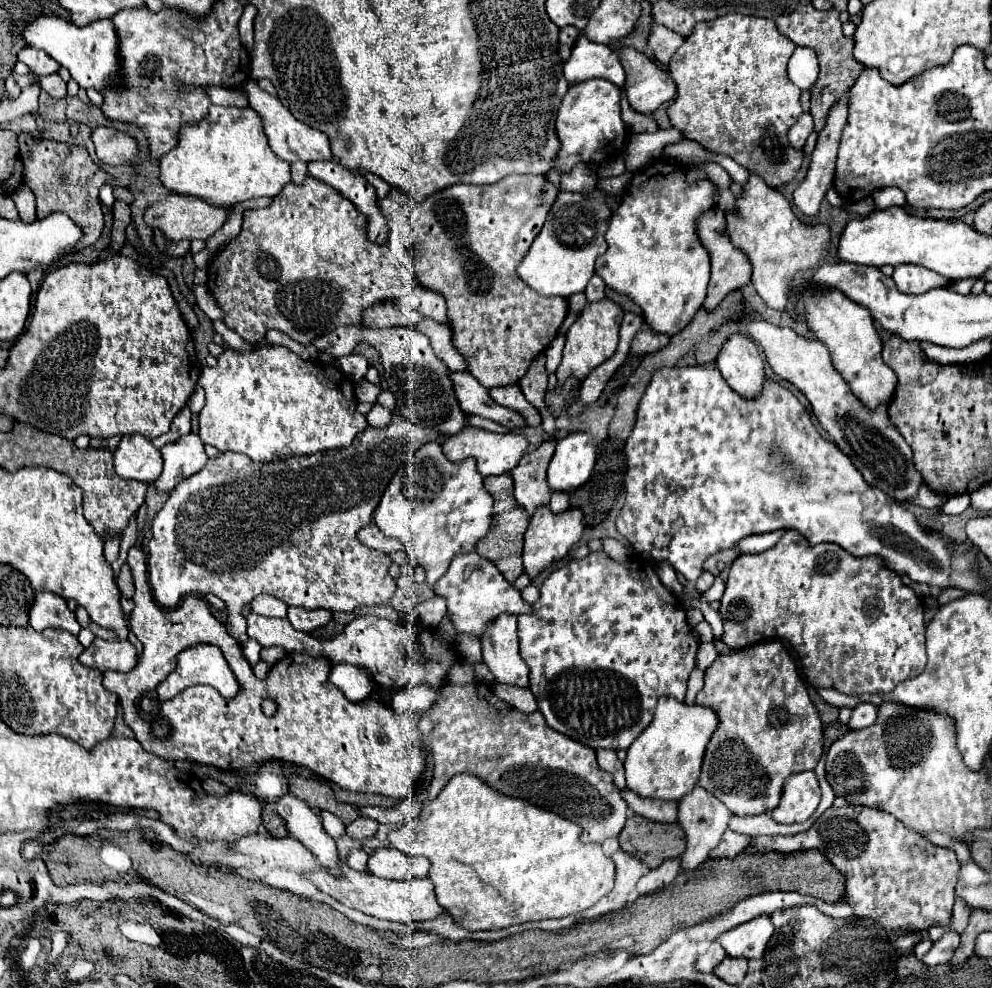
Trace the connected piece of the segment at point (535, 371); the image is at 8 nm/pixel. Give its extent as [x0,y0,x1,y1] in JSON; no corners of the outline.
[520,352,556,432]

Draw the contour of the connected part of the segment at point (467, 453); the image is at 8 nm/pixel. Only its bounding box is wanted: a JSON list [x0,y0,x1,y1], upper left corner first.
[442,424,526,476]

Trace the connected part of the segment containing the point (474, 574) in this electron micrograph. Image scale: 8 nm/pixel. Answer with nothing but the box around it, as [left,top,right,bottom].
[432,554,532,638]

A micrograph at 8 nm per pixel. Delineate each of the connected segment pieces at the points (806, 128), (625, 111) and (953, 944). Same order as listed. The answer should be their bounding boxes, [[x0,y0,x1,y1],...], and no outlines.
[[788,112,814,148],[622,90,658,132],[922,930,960,966]]

